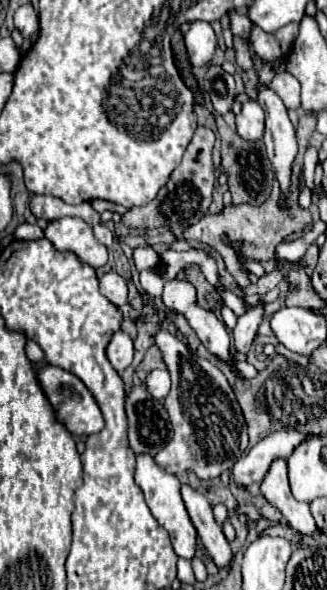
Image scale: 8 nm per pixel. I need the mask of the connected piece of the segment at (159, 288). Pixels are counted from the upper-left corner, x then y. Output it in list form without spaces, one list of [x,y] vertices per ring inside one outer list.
[[[153,269],[149,271],[141,271],[139,273],[139,281],[141,281],[141,287],[155,299],[161,299],[163,295],[163,279],[159,277],[159,273],[155,273]]]

